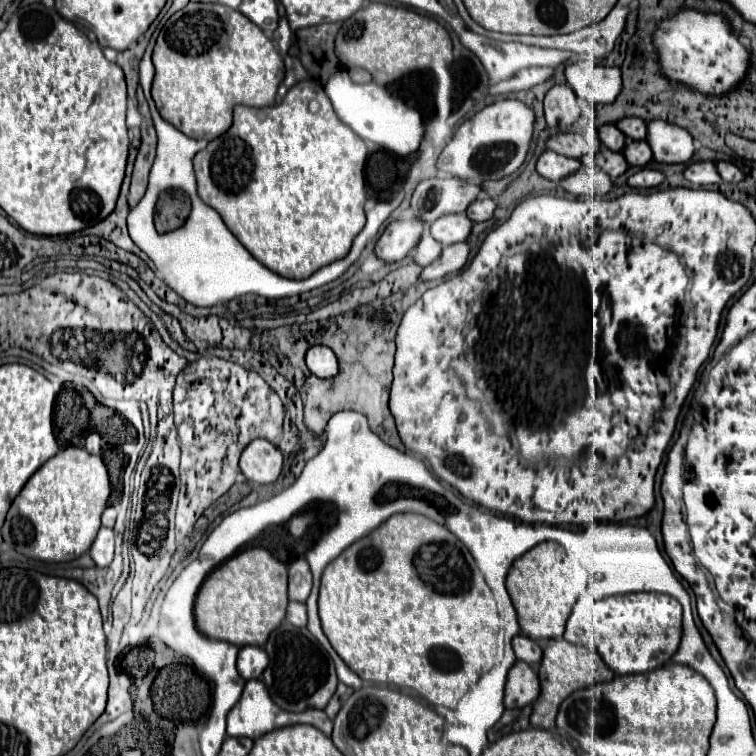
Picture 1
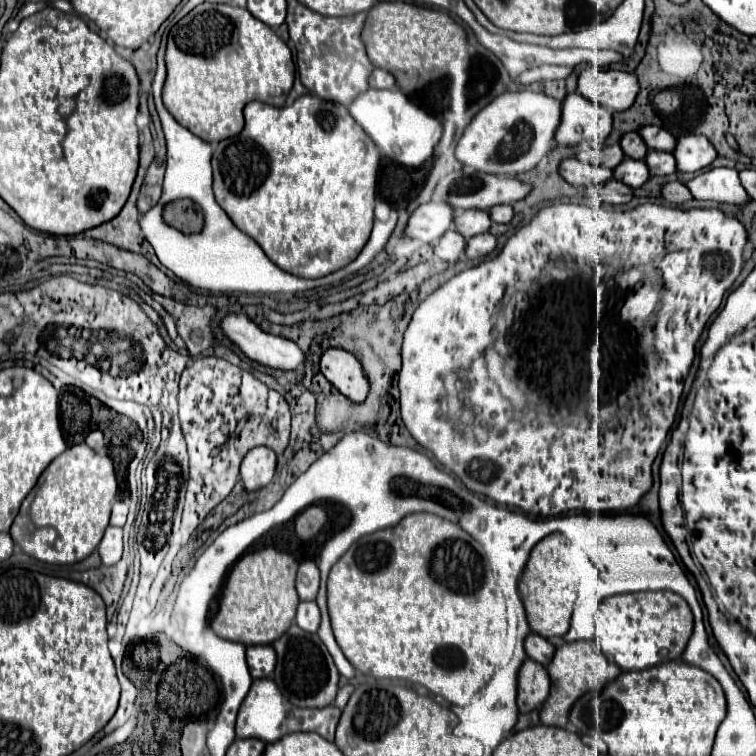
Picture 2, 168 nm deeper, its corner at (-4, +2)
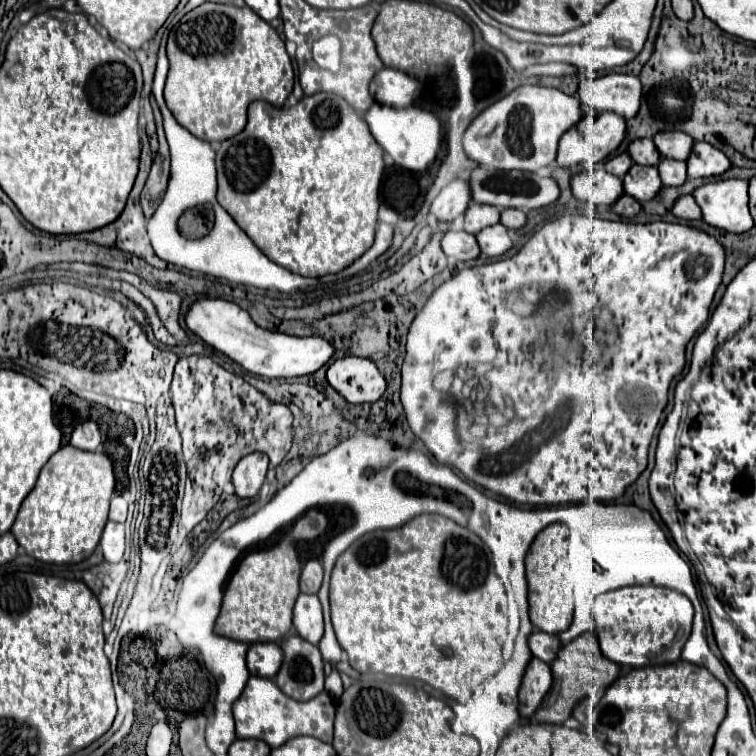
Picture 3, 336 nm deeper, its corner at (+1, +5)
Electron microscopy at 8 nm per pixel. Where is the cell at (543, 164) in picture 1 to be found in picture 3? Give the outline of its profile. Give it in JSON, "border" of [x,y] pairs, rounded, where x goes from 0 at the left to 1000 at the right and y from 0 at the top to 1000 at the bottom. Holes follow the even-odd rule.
{"border":[[[787,221],[784,226],[769,226],[755,234],[758,258],[776,266],[782,274],[806,274],[816,258],[824,258],[824,239],[813,231],[798,226],[798,221]]]}

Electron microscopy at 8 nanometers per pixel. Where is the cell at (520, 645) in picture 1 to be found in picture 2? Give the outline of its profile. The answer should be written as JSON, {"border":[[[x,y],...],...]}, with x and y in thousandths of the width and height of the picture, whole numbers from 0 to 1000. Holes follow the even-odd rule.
{"border":[[[706,836],[698,839],[698,844],[693,849],[693,857],[696,857],[698,870],[704,870],[706,876],[714,876],[720,881],[728,876],[728,870],[733,868],[733,860],[735,860],[733,852],[728,852],[722,844],[717,844],[717,841],[706,839]]]}

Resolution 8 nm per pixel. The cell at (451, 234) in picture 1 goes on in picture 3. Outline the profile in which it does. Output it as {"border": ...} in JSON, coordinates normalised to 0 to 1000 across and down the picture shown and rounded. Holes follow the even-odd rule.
{"border":[[[620,269],[620,276],[615,279],[615,298],[612,303],[618,308],[634,308],[636,303],[655,298],[660,292],[660,276],[649,271],[636,271],[636,269]]]}

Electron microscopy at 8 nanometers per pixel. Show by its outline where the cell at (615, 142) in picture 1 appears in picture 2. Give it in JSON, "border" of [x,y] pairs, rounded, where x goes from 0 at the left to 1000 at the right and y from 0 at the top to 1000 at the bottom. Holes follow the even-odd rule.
{"border":[[[831,175],[823,180],[820,185],[820,193],[825,198],[825,204],[836,212],[852,212],[854,204],[857,204],[857,196],[854,196],[854,188],[849,185],[849,180],[844,175]]]}

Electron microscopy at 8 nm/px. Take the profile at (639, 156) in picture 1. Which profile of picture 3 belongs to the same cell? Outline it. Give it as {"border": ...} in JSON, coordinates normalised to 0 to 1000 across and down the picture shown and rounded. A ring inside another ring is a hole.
{"border":[[[874,208],[872,216],[869,216],[869,226],[872,226],[872,234],[877,239],[877,245],[901,245],[909,231],[906,231],[906,213],[893,213],[893,210],[882,210],[882,208]]]}

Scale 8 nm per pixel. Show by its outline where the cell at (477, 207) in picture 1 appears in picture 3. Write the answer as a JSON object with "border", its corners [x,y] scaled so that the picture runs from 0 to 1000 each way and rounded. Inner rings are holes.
{"border":[[[665,276],[660,292],[663,292],[668,300],[673,300],[673,303],[687,303],[687,300],[694,298],[697,284],[694,284],[692,279],[687,279],[687,276]]]}

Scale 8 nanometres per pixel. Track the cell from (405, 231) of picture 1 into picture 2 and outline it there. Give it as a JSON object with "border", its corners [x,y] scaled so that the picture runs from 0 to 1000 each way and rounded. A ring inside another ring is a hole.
{"border":[[[566,267],[542,286],[537,312],[558,320],[574,320],[595,302],[598,294],[601,275],[593,267]]]}

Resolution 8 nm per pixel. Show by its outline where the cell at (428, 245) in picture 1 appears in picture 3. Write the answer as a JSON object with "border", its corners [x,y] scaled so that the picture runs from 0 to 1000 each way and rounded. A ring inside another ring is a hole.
{"border":[[[599,303],[591,306],[583,316],[583,329],[591,340],[604,343],[604,345],[620,345],[620,343],[634,340],[628,311],[618,306],[599,306]]]}

